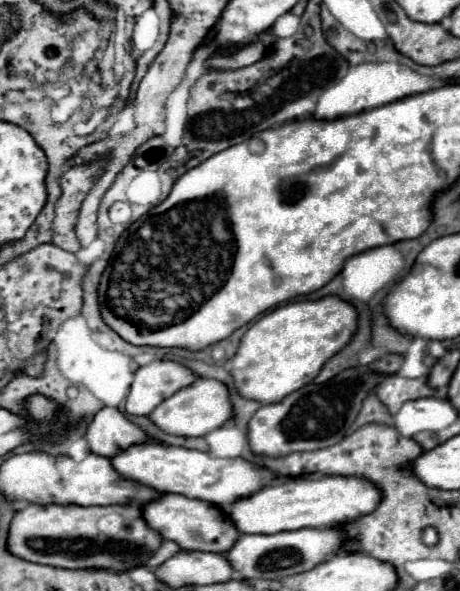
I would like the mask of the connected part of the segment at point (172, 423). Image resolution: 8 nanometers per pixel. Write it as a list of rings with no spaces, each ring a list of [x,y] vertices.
[[[195,379],[189,387],[179,389],[175,395],[159,403],[149,415],[151,423],[155,423],[163,433],[181,435],[181,437],[203,437],[213,429],[221,427],[233,415],[227,387],[217,379]]]

